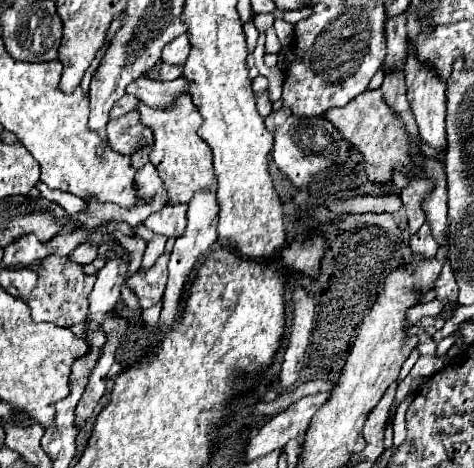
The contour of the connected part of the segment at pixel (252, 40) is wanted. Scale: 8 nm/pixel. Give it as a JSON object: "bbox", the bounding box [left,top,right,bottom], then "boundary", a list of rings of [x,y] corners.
{"bbox":[243,20,259,53],"boundary":[[[253,20],[245,23],[243,29],[246,37],[246,45],[248,47],[248,51],[249,53],[252,53],[255,49],[255,45],[257,44],[259,32],[253,23]]]}

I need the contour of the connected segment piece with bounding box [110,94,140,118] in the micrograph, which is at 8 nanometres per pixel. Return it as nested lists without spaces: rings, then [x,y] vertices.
[[[124,94],[116,104],[114,104],[114,108],[112,108],[112,112],[110,112],[110,118],[118,118],[118,116],[122,116],[122,114],[128,114],[128,112],[132,112],[132,110],[136,110],[138,108],[138,98],[134,98],[132,94]]]

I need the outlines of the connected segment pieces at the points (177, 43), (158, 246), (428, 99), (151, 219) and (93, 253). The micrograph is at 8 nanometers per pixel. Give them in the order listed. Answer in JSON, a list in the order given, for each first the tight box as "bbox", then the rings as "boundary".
[{"bbox":[162,34,190,68],"boundary":[[[182,34],[162,50],[162,62],[184,68],[188,54],[190,54],[190,42],[188,42],[188,36]]]},{"bbox":[140,234,166,272],"boundary":[[[156,234],[156,238],[154,238],[154,240],[150,240],[150,242],[148,242],[146,252],[144,252],[144,256],[142,256],[140,272],[148,270],[148,268],[158,260],[158,256],[164,252],[164,244],[166,244],[166,238],[162,238],[162,236],[158,236],[158,234]]]},{"bbox":[404,54,446,154],"boundary":[[[408,54],[404,74],[406,74],[406,96],[420,130],[420,138],[424,144],[442,154],[442,150],[446,148],[446,132],[444,132],[446,84],[442,84],[430,70],[426,70],[426,66],[418,66],[418,62],[414,62],[414,54]]]},{"bbox":[144,204,186,236],"boundary":[[[166,204],[160,212],[148,216],[144,220],[144,226],[162,236],[180,236],[186,228],[186,210],[186,204]]]},{"bbox":[69,242,98,265],"boundary":[[[86,242],[76,247],[69,254],[69,258],[79,265],[91,264],[97,257],[97,248],[98,246],[96,246],[96,244]]]}]

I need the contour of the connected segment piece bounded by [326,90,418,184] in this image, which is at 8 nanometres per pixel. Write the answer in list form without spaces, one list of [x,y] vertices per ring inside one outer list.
[[[366,90],[362,94],[358,94],[358,98],[350,100],[348,106],[344,108],[334,108],[330,112],[326,112],[326,118],[334,124],[334,128],[354,146],[358,146],[358,150],[362,152],[364,160],[366,160],[366,174],[372,182],[384,184],[390,182],[390,170],[396,168],[400,172],[414,172],[418,176],[418,170],[412,166],[410,156],[408,156],[408,140],[406,140],[406,132],[402,122],[392,114],[392,110],[386,106],[382,92],[380,90]]]

